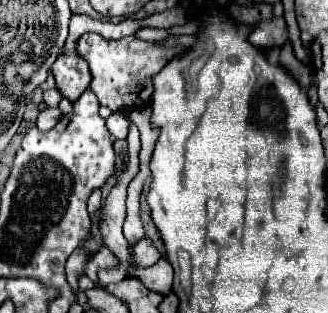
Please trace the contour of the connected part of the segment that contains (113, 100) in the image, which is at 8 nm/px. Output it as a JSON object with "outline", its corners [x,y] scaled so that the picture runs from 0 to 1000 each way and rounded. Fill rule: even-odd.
{"outline":[[[277,102],[241,121],[235,160],[241,160],[241,179],[253,179],[271,198],[271,217],[284,236],[277,288],[302,300],[296,313],[308,339],[332,339],[345,358],[369,358],[369,351],[442,345],[448,332],[460,332],[466,236],[497,224],[521,198],[521,185],[552,179],[564,160],[582,160],[582,153],[564,153],[564,147],[503,153],[479,134],[442,134],[412,115],[387,115],[369,128],[320,128],[314,115]]]}

